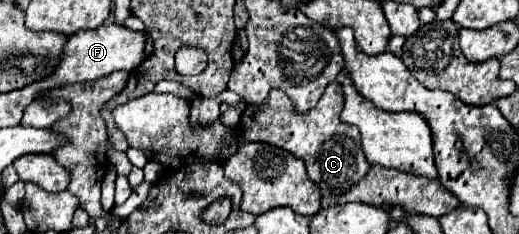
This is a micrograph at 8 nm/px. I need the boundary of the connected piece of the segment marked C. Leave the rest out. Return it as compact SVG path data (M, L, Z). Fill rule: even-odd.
M337 80L327 86L317 106L303 114L299 114L295 106L287 102L285 92L271 90L263 104L247 106L243 110L241 114L243 136L245 142L265 142L291 152L295 158L301 158L307 166L309 178L321 190L323 206L331 206L345 190L357 184L369 170L365 154L361 150L359 130L339 120L341 108L343 108L343 92Z

